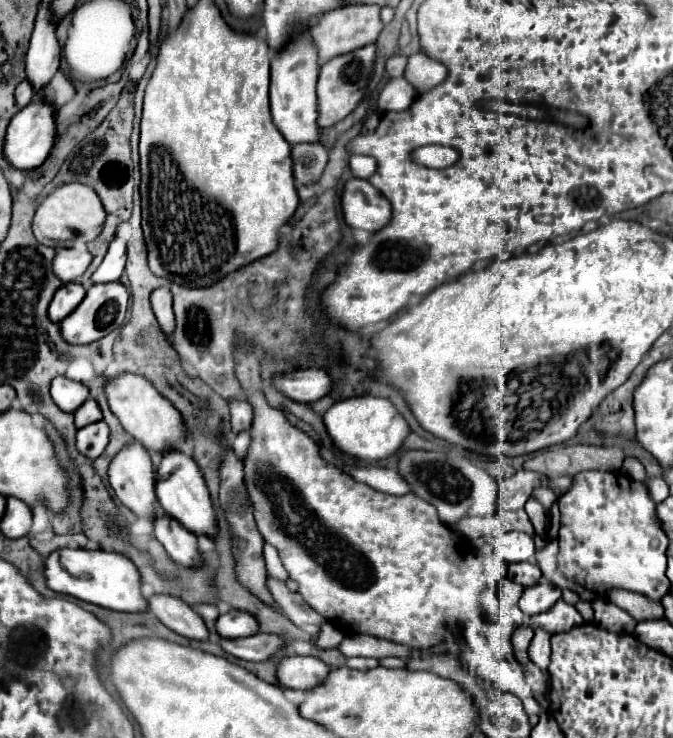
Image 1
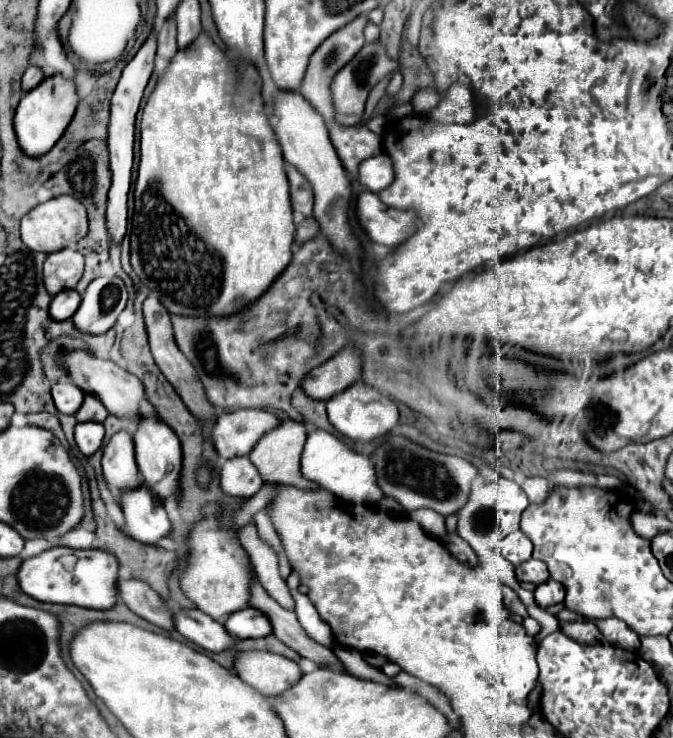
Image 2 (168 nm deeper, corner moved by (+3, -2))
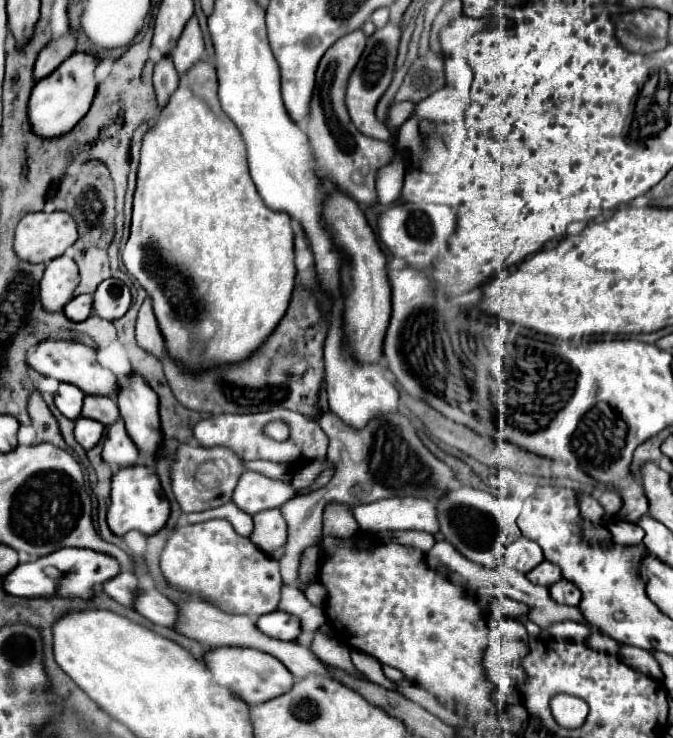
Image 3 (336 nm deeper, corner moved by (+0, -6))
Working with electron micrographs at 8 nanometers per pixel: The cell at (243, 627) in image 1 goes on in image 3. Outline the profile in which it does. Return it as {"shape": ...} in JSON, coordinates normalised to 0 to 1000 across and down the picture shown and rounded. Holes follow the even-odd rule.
{"shape":[[[401,829],[401,832],[389,832],[389,837],[383,837],[380,851],[410,867],[440,867],[446,862],[446,843],[425,832],[425,829]]]}

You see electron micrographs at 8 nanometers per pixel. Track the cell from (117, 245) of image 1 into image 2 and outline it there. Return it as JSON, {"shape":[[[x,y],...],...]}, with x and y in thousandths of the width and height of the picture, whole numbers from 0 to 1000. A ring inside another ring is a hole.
{"shape":[[[227,49],[218,51],[218,57],[210,62],[204,76],[186,89],[180,108],[174,114],[174,122],[165,136],[165,168],[162,168],[162,187],[159,187],[159,203],[162,203],[162,220],[165,220],[165,236],[168,249],[162,257],[162,276],[159,276],[159,298],[165,301],[168,312],[168,328],[180,328],[189,309],[189,260],[195,249],[195,222],[198,222],[198,176],[201,176],[201,154],[207,149],[207,138],[212,130],[212,122],[224,106],[227,98],[227,81],[230,81],[230,65],[233,57]]]}

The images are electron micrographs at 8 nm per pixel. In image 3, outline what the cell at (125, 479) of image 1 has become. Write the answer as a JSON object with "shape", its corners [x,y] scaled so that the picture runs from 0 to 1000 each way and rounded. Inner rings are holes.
{"shape":[[[175,569],[160,580],[152,623],[166,634],[166,642],[172,642],[184,631],[202,631],[205,629],[205,610],[199,599],[193,596],[184,572]]]}

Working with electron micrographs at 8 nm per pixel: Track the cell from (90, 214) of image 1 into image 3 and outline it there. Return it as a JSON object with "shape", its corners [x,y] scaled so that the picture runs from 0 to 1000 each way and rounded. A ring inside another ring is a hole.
{"shape":[[[83,285],[83,287],[48,287],[39,290],[27,306],[24,306],[24,322],[21,322],[21,339],[27,344],[27,350],[42,352],[48,358],[59,358],[59,355],[74,355],[86,347],[95,344],[95,339],[101,333],[107,333],[116,325],[116,306],[110,301],[110,295],[104,295],[104,290]]]}

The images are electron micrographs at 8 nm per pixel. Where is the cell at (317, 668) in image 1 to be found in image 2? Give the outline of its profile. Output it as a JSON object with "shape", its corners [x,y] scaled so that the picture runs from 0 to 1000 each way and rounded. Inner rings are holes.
{"shape":[[[400,881],[352,883],[346,902],[352,916],[394,946],[421,940],[447,919],[447,905],[438,897]]]}

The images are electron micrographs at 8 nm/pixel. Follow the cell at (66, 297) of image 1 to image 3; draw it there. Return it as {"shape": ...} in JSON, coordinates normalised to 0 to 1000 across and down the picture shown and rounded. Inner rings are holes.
{"shape":[[[131,398],[113,401],[95,415],[95,425],[110,436],[128,434],[134,428],[134,423],[137,423],[137,401],[131,401]]]}

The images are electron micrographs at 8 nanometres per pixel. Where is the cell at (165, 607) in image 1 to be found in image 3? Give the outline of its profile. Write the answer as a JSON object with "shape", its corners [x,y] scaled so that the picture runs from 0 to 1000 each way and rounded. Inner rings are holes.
{"shape":[[[178,775],[172,783],[155,789],[158,805],[163,805],[172,816],[199,824],[199,810],[205,805],[205,783],[196,775]]]}

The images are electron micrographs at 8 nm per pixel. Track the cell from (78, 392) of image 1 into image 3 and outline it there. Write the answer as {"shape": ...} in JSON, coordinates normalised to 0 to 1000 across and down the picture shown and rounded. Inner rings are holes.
{"shape":[[[89,520],[83,534],[83,553],[104,569],[113,569],[122,556],[122,542],[128,534],[110,520]]]}

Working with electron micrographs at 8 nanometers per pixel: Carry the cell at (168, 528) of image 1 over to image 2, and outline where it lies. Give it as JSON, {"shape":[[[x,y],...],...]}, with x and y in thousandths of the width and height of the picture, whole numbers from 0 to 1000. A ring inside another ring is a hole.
{"shape":[[[218,659],[183,664],[180,691],[186,702],[183,721],[207,734],[233,737],[236,729],[254,721],[242,680]]]}

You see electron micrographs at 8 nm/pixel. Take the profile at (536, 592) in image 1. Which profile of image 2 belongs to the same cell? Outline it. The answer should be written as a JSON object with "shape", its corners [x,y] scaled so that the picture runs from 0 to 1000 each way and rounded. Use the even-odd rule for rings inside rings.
{"shape":[[[822,783],[801,791],[795,799],[795,813],[804,824],[813,824],[819,818],[831,818],[831,816],[837,816],[837,810],[840,810],[840,797],[837,797],[837,791],[831,791]]]}

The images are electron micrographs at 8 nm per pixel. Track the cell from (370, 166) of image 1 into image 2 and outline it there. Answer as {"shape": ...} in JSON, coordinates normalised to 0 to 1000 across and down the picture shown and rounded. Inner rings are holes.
{"shape":[[[569,206],[563,211],[539,217],[536,225],[533,225],[533,247],[557,263],[572,257],[584,247],[584,220],[581,220],[581,214]]]}

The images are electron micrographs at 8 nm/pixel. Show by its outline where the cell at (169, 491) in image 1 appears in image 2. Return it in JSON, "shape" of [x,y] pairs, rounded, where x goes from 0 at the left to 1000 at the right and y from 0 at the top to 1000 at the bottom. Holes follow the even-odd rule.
{"shape":[[[210,561],[204,569],[204,583],[198,588],[201,599],[201,621],[207,640],[212,642],[215,659],[233,669],[239,678],[248,678],[254,672],[266,669],[266,626],[269,626],[269,602],[260,591],[260,585],[236,566],[224,561]]]}

